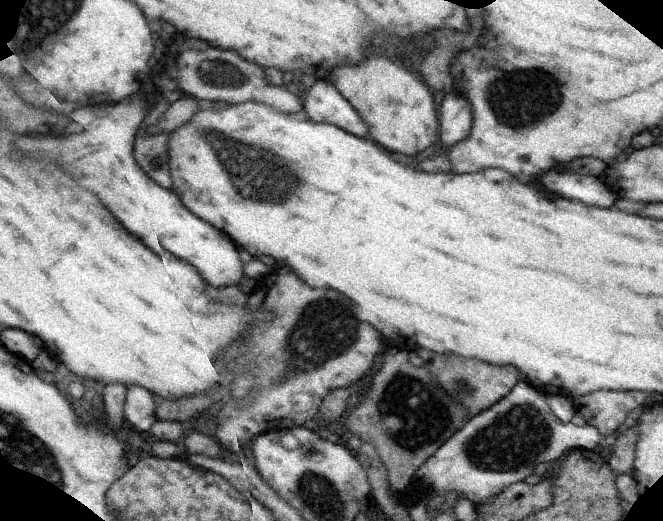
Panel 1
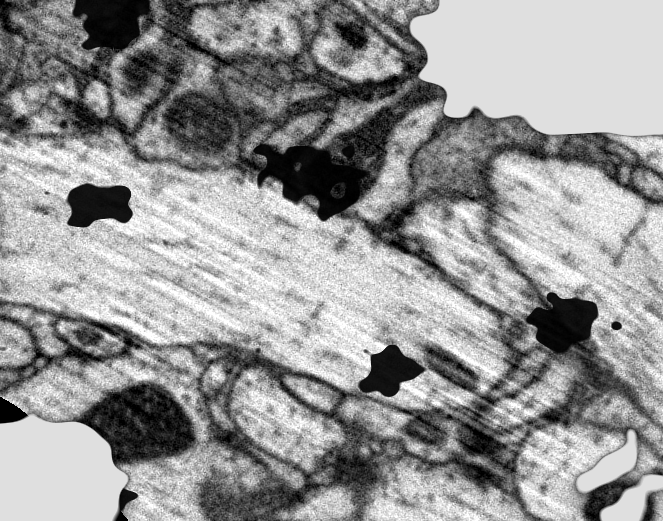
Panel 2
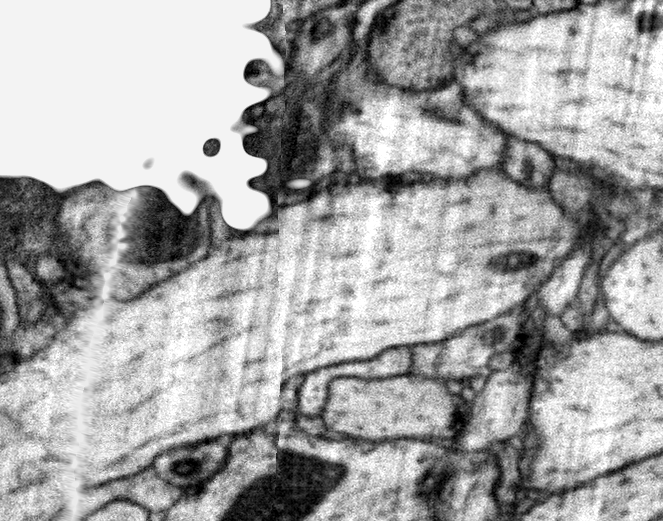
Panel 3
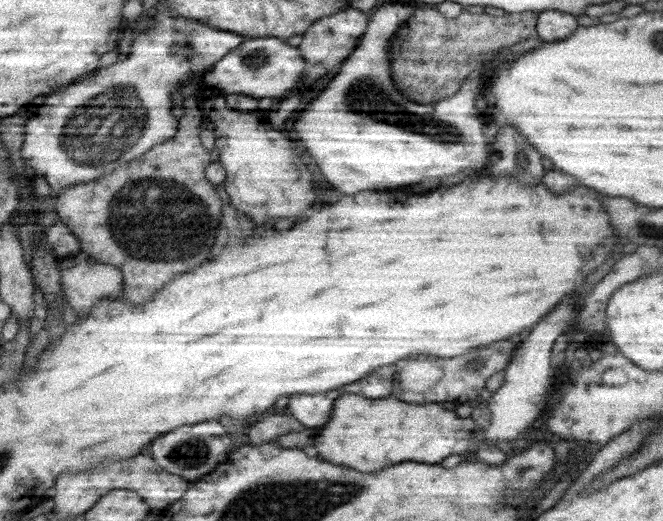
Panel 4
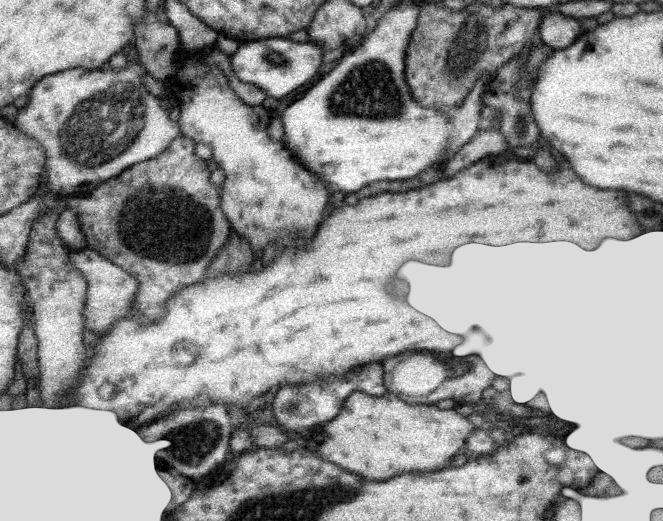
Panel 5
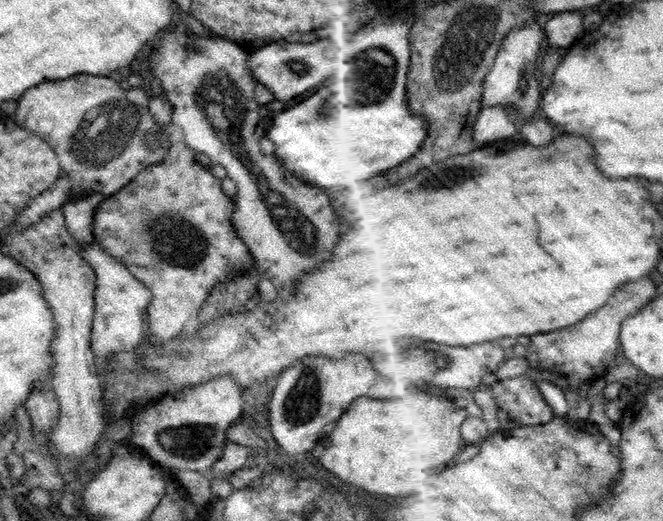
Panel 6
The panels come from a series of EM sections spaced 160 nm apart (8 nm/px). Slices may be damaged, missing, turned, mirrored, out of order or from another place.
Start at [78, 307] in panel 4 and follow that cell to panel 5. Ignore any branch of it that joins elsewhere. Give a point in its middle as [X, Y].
[112, 291]

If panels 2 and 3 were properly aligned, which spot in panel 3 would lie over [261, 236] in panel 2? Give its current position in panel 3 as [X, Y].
[262, 288]

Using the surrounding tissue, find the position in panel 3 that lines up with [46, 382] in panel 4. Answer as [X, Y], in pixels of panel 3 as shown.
[45, 401]

